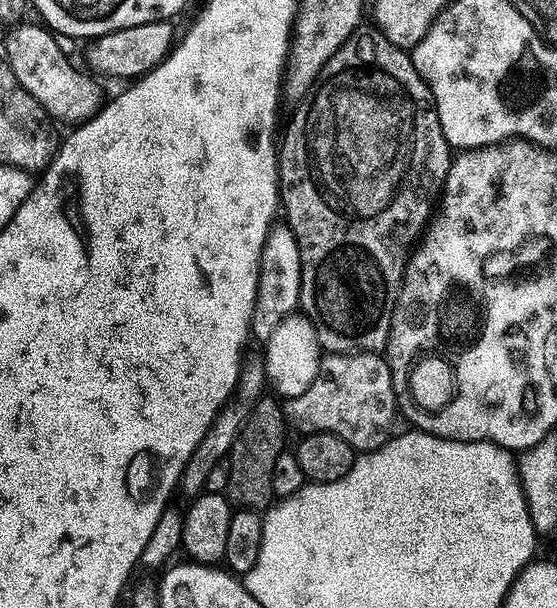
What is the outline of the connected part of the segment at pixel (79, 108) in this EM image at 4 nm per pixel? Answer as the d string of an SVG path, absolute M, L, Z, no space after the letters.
M24 21L18 26L21 28L21 51L19 51L21 63L27 65L33 51L39 49L39 81L25 81L23 88L47 110L48 116L56 120L57 118L64 119L65 122L71 123L70 125L86 123L89 116L96 115L101 108L98 85L89 84L87 91L67 91L67 78L71 75L71 63L63 56L63 51L59 48L60 40L42 25L34 27L30 21Z

